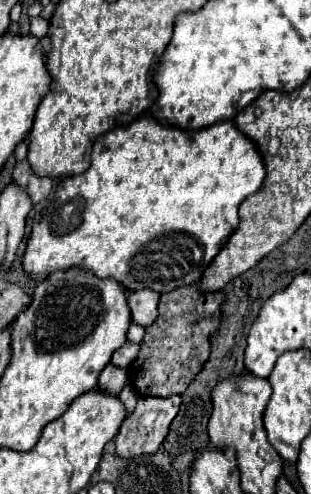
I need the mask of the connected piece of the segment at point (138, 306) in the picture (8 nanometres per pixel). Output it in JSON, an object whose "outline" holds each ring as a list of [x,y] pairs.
{"outline":[[[150,288],[132,292],[128,296],[128,304],[132,310],[132,322],[136,322],[140,326],[152,324],[152,320],[156,320],[156,316],[158,316],[158,300],[160,300],[160,294]]]}

